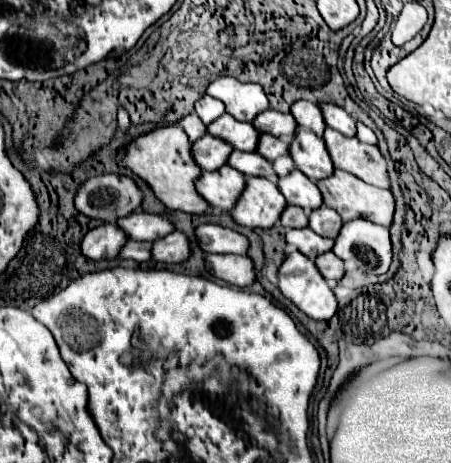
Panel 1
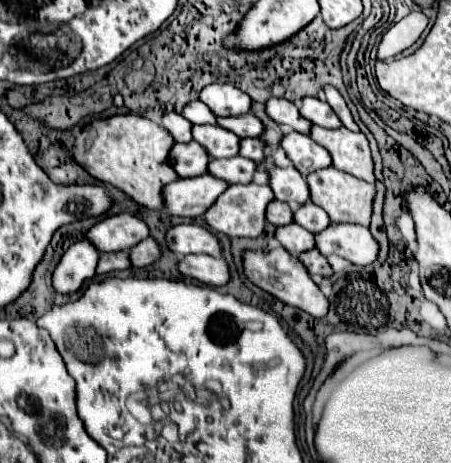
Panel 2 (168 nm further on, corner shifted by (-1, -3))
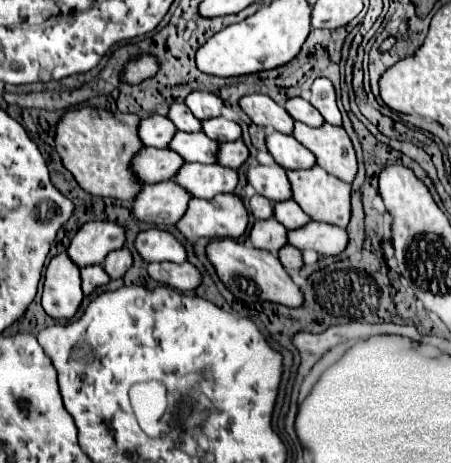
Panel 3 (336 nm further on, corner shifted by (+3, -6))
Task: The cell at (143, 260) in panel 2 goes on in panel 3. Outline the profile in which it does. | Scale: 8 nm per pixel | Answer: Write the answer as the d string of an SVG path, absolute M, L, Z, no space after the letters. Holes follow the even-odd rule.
M124 247L124 249L118 249L118 251L112 251L108 253L106 261L104 261L104 269L106 273L112 277L112 279L118 279L118 277L124 277L124 273L132 267L134 263L134 257L132 253Z

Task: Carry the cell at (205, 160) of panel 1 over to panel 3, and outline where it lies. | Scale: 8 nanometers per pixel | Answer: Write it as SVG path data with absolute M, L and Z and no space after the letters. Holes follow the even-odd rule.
M144 147L140 155L136 155L136 173L144 183L160 183L160 181L170 181L172 175L180 171L184 165L184 159L176 153L166 149L156 149L156 147Z

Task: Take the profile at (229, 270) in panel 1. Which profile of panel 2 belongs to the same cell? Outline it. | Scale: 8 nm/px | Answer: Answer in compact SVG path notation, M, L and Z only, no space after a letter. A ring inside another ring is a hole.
M184 256L178 260L178 270L182 276L194 278L202 284L208 286L222 286L230 280L228 264L222 258L212 258L212 256Z

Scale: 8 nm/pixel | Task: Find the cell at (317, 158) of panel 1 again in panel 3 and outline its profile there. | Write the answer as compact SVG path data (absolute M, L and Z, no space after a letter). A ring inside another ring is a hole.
M272 133L266 137L266 145L270 155L284 169L312 169L316 165L316 157L302 143L298 143L292 135Z

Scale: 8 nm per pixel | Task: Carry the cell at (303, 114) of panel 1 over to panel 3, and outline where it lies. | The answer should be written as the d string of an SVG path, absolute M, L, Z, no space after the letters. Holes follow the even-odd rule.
M246 95L244 99L240 99L240 107L260 127L274 127L276 131L286 135L292 135L294 131L294 119L290 117L290 113L268 95Z

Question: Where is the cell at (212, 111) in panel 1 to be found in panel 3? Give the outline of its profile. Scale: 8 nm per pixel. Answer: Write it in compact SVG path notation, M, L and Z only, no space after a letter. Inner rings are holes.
M174 103L174 105L170 107L168 117L170 117L172 123L178 127L178 131L188 131L188 133L202 131L200 119L196 119L196 117L192 115L192 111L186 107L186 103Z

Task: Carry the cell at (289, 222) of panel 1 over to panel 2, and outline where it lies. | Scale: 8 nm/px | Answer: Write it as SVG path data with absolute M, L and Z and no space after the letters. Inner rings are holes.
M272 200L272 204L268 204L266 208L266 220L272 222L274 226L286 226L292 222L292 210L288 204Z

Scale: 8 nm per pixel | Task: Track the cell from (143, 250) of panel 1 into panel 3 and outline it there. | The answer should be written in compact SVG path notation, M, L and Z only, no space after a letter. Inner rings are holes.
M88 265L88 267L82 267L80 271L82 271L84 295L90 295L94 289L98 289L110 281L110 277L106 275L102 265Z

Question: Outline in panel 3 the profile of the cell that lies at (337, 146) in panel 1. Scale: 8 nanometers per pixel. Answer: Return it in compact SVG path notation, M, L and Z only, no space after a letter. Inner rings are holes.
M300 121L294 123L294 137L310 149L318 165L334 177L352 183L358 173L358 161L348 133L342 127L324 123L322 127L308 127Z

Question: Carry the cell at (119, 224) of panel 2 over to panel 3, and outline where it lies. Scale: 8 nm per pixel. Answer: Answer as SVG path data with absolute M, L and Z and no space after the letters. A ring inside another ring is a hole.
M94 221L78 229L68 247L68 255L70 259L76 261L78 267L102 265L110 251L122 249L124 245L126 245L124 227L112 221Z

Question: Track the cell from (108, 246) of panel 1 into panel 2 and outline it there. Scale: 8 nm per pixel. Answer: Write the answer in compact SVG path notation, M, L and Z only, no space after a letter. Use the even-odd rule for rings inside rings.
M86 238L72 244L60 258L56 272L52 272L52 284L56 292L62 296L78 292L84 280L94 276L96 262L98 262L98 252Z

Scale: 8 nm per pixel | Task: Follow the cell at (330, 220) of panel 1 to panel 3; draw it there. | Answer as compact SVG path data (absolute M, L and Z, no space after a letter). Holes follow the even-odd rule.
M280 201L274 205L274 217L276 221L280 221L286 229L296 229L296 227L304 227L310 219L308 215L302 211L302 207L296 201Z

